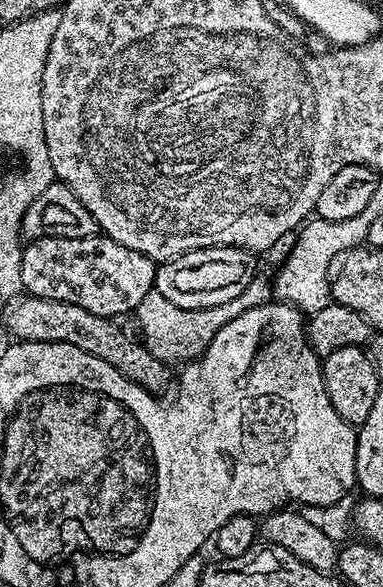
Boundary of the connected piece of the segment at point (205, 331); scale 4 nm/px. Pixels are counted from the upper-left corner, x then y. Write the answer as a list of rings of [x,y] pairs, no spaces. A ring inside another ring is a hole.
[[[262,280],[250,282],[243,287],[241,296],[237,296],[229,304],[210,306],[207,310],[186,310],[161,296],[158,292],[146,294],[137,307],[139,314],[139,330],[141,342],[159,359],[170,360],[178,354],[194,354],[199,356],[214,338],[214,334],[227,322],[237,315],[266,303],[272,297],[273,290],[270,285],[266,286]]]

